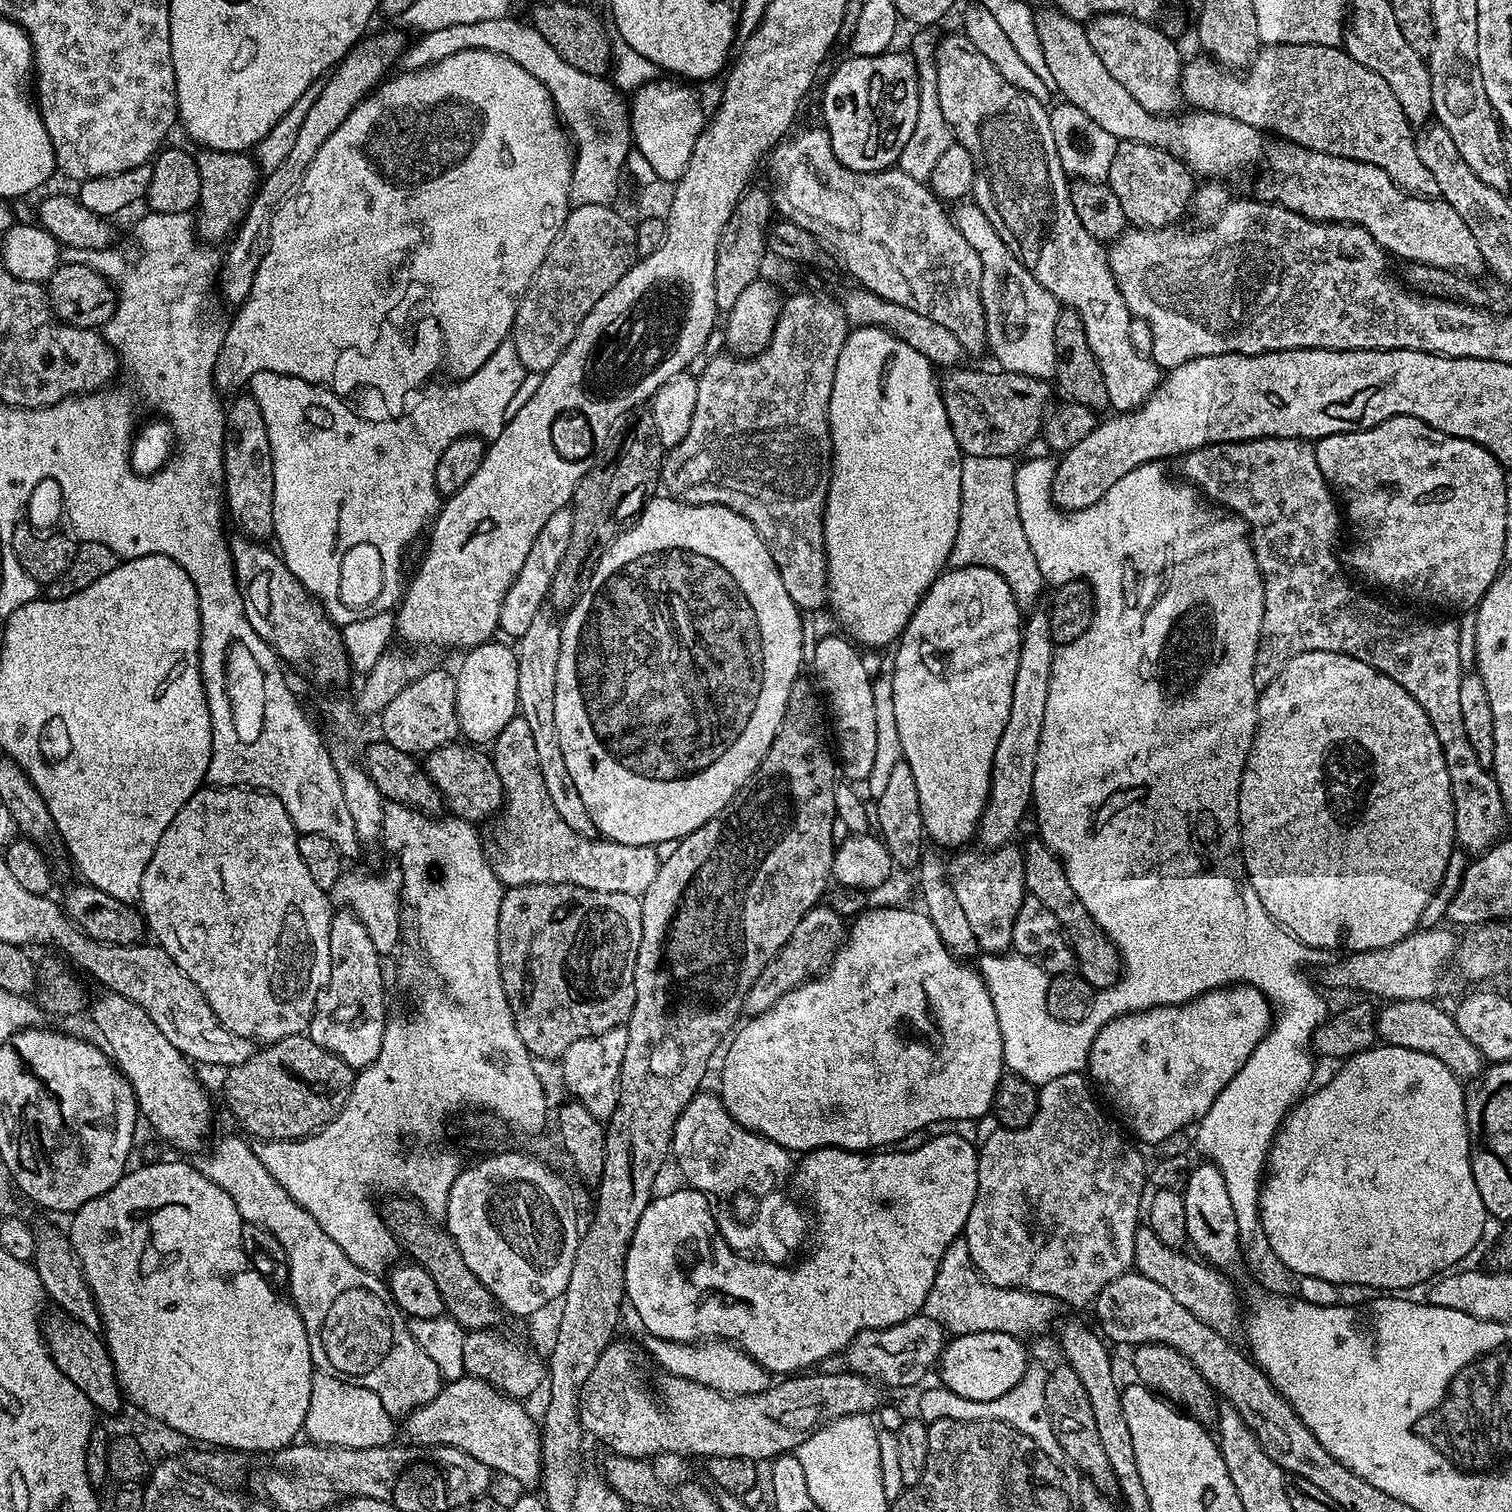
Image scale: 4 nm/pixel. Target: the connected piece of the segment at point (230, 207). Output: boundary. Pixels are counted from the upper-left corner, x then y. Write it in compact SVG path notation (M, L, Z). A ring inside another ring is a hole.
M204 150L201 153L196 156L200 175L200 203L194 216L196 234L204 242L224 239L227 241L240 221L244 219L252 196L262 179L262 172L248 152Z

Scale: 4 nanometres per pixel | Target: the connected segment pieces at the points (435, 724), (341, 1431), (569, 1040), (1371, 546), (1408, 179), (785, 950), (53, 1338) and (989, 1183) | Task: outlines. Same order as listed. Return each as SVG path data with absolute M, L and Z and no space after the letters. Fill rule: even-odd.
M444 668L424 670L420 677L405 686L378 716L384 731L383 743L403 752L427 754L460 736L456 713L456 677Z
M319 1370L312 1373L310 1410L306 1410L303 1435L313 1444L346 1446L347 1448L373 1448L379 1444L391 1445L392 1417L382 1406L382 1398L370 1390Z
M527 884L505 891L502 906L498 906L498 954L502 986L506 990L506 998L516 1023L518 1038L522 1038L526 1050L533 1058L537 1061L559 1061L565 1050L574 1046L574 1042L578 1042L578 1038L606 1034L606 1030L627 1025L634 1010L634 962L638 958L638 942L642 942L642 906L638 896L586 890L582 886L573 884Z
M1395 416L1373 428L1363 428L1360 432L1330 434L1315 441L1314 447L1318 458L1318 470L1322 470L1325 480L1333 489L1338 490L1343 511L1346 513L1347 527L1348 524L1352 527L1352 536L1356 539L1348 548L1347 567L1353 573L1356 571L1358 575L1365 576L1370 583L1377 584L1388 592L1397 592L1408 600L1417 600L1418 603L1429 604L1432 608L1453 608L1456 612L1464 612L1467 608L1468 611L1475 609L1481 598L1488 594L1494 578L1506 564L1504 559L1506 486L1509 481L1504 477L1506 475L1504 465L1499 464L1480 444L1470 442L1466 438L1454 438L1450 434L1442 434L1442 430L1434 430L1426 426L1424 420L1409 416Z
M1265 44L1243 75L1225 70L1215 60L1200 54L1197 60L1192 60L1189 64L1187 61L1183 65L1180 94L1187 103L1189 100L1193 104L1193 109L1229 116L1238 122L1246 122L1246 126L1254 126L1265 133L1275 134L1322 154L1334 154L1373 164L1384 170L1404 192L1414 196L1439 197L1438 182L1434 182L1434 174L1426 170L1422 158L1418 158L1413 125L1408 123L1393 91L1385 79L1366 70L1362 62L1354 62L1354 58L1343 47L1331 48L1325 44Z
M827 906L811 908L802 918L802 922L794 926L794 934L786 942L786 946L778 950L778 954L768 963L766 970L758 974L754 986L750 986L750 994L746 994L744 999L743 1015L748 1018L760 1016L766 1010L770 1010L770 1006L774 1006L774 1002L778 1002L784 994L820 975L831 964L836 951L844 945L845 939L845 917L839 916L834 909Z
M59 1310L45 1315L42 1320L44 1344L48 1348L50 1358L86 1398L90 1398L93 1409L100 1412L116 1412L120 1408L122 1393L120 1383L114 1370L114 1362L108 1353L108 1346L104 1343L99 1331L79 1324L70 1314Z
M1081 1073L1062 1074L1062 1078L1054 1078L1050 1082L1039 1085L1038 1091L1040 1094L1038 1110L1031 1122L1024 1128L997 1127L996 1132L990 1133L985 1138L984 1145L982 1143L979 1145L978 1194L974 1194L974 1206L970 1206L970 1218L966 1218L962 1238L970 1250L972 1265L989 1284L993 1284L996 1288L1023 1288L1024 1291L1034 1292L1038 1296L1052 1296L1061 1305L1069 1304L1072 1308L1084 1308L1088 1304L1089 1307L1095 1301L1097 1294L1110 1282L1114 1282L1114 1278L1125 1276L1127 1272L1133 1271L1134 1238L1142 1220L1142 1205L1146 1200L1146 1192L1144 1196L1146 1164L1144 1168L1144 1156L1139 1152L1141 1149L1119 1127L1116 1129L1104 1117L1103 1110L1096 1105L1097 1097L1089 1081Z

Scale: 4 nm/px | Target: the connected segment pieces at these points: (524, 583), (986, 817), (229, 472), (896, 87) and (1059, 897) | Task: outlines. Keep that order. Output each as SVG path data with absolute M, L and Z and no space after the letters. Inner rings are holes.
M571 507L550 514L546 526L538 530L538 538L534 538L534 546L530 546L530 554L526 554L526 562L522 562L522 570L518 570L518 578L514 578L510 590L506 590L506 598L500 611L499 631L505 632L511 638L526 634L530 622L534 622L534 614L538 614L538 610L545 607L549 599L554 582L554 570L558 570L558 562L562 562L566 546L570 546L570 534L573 530L574 518Z
M1036 610L1029 616L1032 617L1029 620L1027 617L1022 624L1018 674L1014 678L1010 718L1006 718L1006 730L1002 730L998 750L994 752L988 801L980 815L978 840L988 850L1003 848L1013 839L1012 835L1020 832L1020 824L1029 815L1032 804L1034 762L1038 758L1038 742L1042 738L1042 718L1046 718L1046 694L1050 694L1054 645L1047 611Z
M240 394L226 408L224 418L224 479L222 496L226 501L226 512L237 524L239 531L248 539L264 542L275 533L274 526L274 462L270 458L270 438L266 438L266 422L262 422L262 410L251 394Z
M889 50L877 56L849 55L828 76L824 84L824 121L834 154L842 166L855 172L880 172L893 167L899 161L910 134L914 134L914 122L918 122L920 101L920 76L916 73L916 61L907 51Z
M1039 838L1029 839L1027 843L1028 845L1023 845L1022 848L1024 886L1027 895L1038 898L1038 902L1042 902L1042 906L1046 906L1046 910L1050 910L1050 914L1054 914L1054 918L1058 918L1064 939L1068 941L1073 954L1076 955L1078 975L1086 982L1090 982L1090 986L1094 990L1109 988L1122 975L1120 951L1116 949L1112 939L1104 933L1102 926L1098 926L1098 922L1094 922L1090 910L1086 910L1086 906L1082 906L1082 898L1078 898L1078 894L1074 894L1074 886L1070 886L1070 882L1066 878L1066 870L1060 857Z

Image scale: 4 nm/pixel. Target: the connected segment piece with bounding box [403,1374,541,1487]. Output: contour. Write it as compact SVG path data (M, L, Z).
M466 1374L460 1380L447 1381L435 1398L409 1412L403 1421L404 1432L408 1435L409 1445L457 1448L478 1458L478 1462L491 1468L493 1473L502 1473L524 1486L535 1487L540 1481L541 1472L539 1429L537 1421L535 1424L523 1406L519 1399L505 1395L489 1381Z

